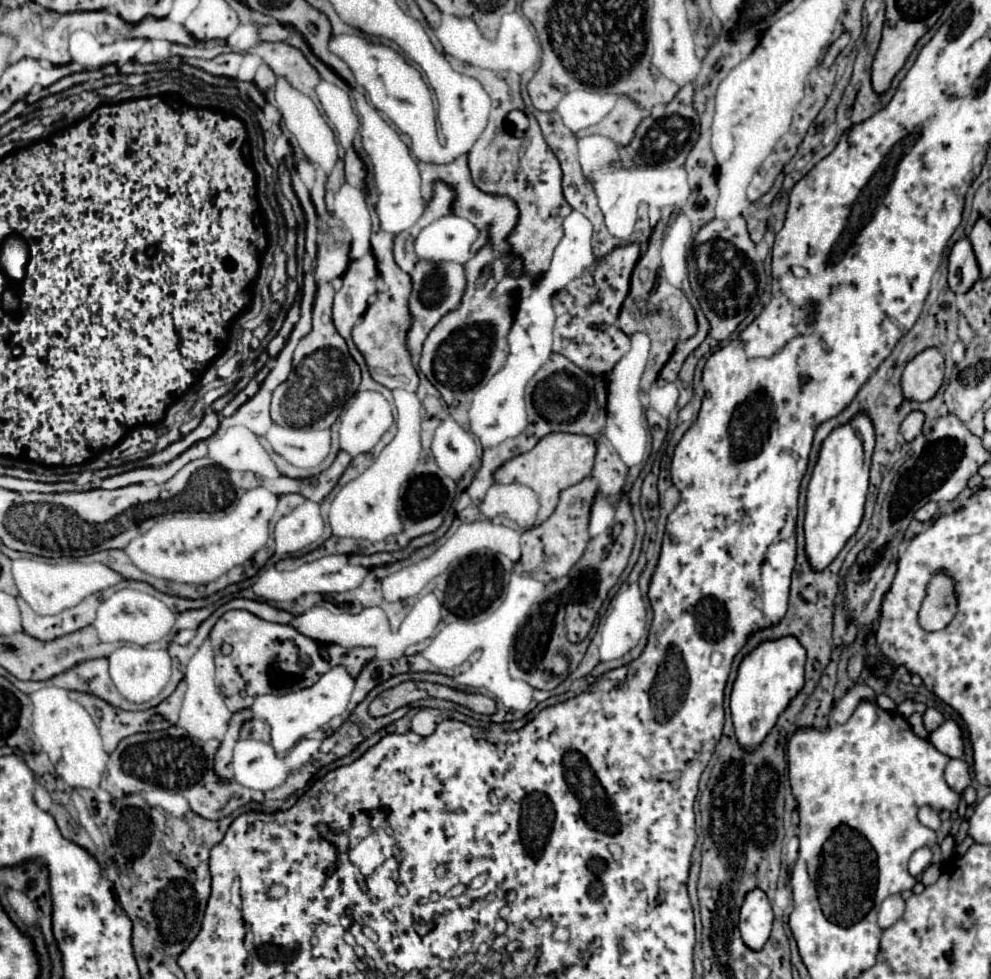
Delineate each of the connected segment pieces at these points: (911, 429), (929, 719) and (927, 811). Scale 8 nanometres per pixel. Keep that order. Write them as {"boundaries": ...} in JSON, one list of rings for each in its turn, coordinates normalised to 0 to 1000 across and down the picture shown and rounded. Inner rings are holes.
{"boundaries":[[[[919,420],[909,432],[909,444],[913,446],[913,450],[921,450],[929,442],[929,436],[931,436],[931,422]]],[[[937,722],[937,724],[933,726],[933,730],[931,730],[931,739],[933,739],[933,745],[935,745],[935,747],[943,747],[943,745],[952,739],[952,730],[950,730],[946,724]]],[[[931,824],[931,826],[927,828],[927,839],[929,839],[933,845],[941,847],[941,849],[946,849],[946,847],[950,845],[950,837],[948,837],[948,832],[946,832],[939,824]]]]}

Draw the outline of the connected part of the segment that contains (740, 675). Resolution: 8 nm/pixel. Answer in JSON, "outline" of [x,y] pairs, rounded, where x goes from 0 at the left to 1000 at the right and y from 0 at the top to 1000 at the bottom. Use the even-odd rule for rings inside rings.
{"outline":[[[800,649],[770,655],[750,671],[738,706],[738,732],[742,751],[750,763],[764,763],[782,741],[786,728],[792,726],[796,716],[810,702],[812,673],[812,663],[806,653],[800,653]]]}

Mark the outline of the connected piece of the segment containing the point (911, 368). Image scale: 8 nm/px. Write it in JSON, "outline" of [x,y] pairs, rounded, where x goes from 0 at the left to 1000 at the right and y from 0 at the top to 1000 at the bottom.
{"outline":[[[939,354],[923,363],[911,379],[911,403],[919,410],[939,408],[952,389],[952,363]]]}

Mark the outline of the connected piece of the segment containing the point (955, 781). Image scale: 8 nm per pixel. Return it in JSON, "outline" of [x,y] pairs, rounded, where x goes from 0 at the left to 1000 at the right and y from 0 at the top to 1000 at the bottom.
{"outline":[[[960,775],[954,783],[954,798],[962,808],[972,810],[974,804],[980,800],[978,779],[972,777],[972,775]]]}

